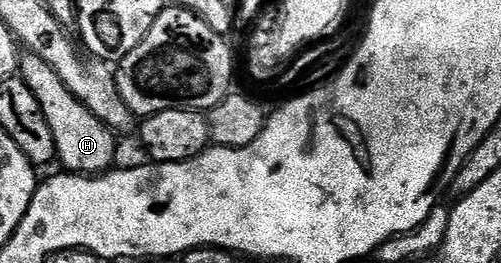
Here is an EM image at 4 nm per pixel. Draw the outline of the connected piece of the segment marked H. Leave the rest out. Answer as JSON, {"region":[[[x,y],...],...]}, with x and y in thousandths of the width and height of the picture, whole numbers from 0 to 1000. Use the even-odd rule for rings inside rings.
{"region":[[[54,202],[42,224],[42,297],[66,338],[74,384],[82,384],[82,430],[106,490],[110,586],[116,616],[128,620],[142,658],[196,665],[220,639],[230,605],[230,513],[224,487],[212,483],[162,380],[136,338],[104,255],[70,205]]]}

